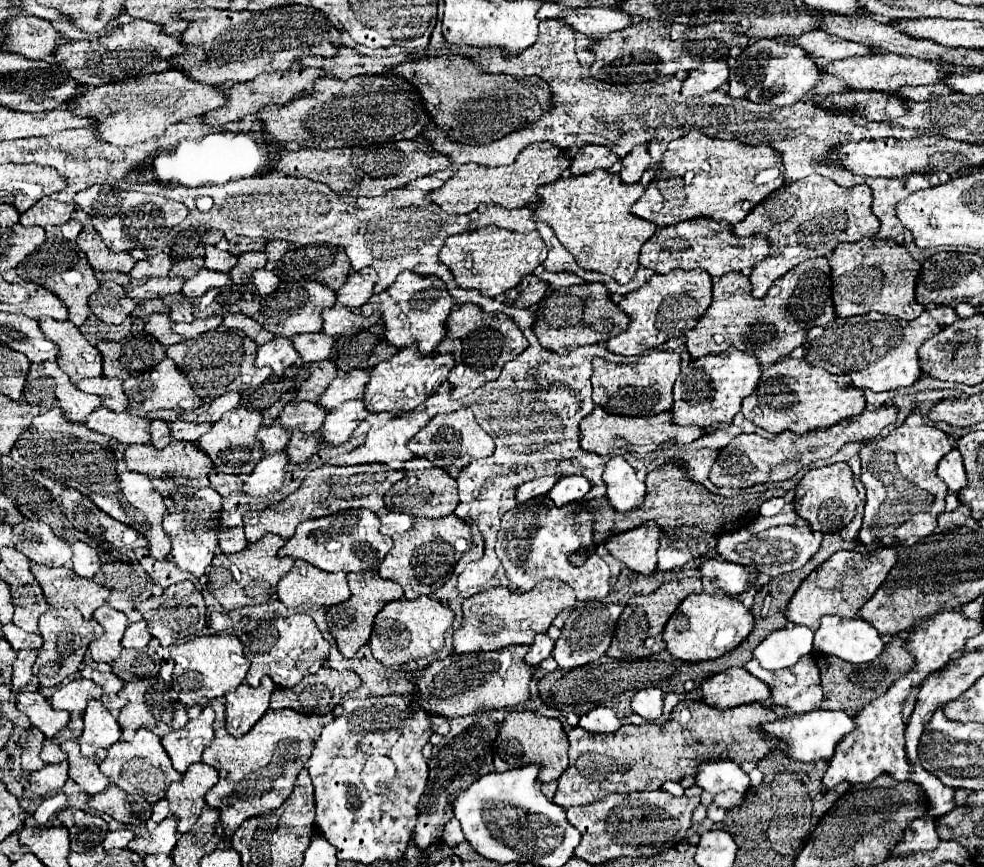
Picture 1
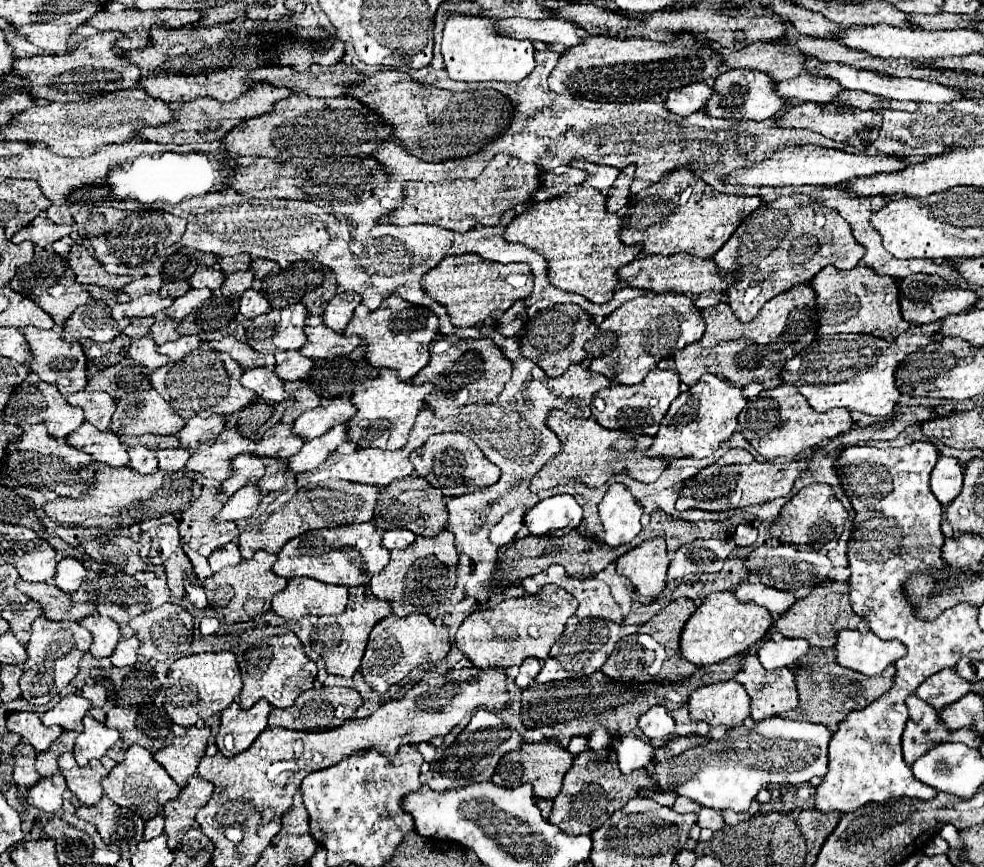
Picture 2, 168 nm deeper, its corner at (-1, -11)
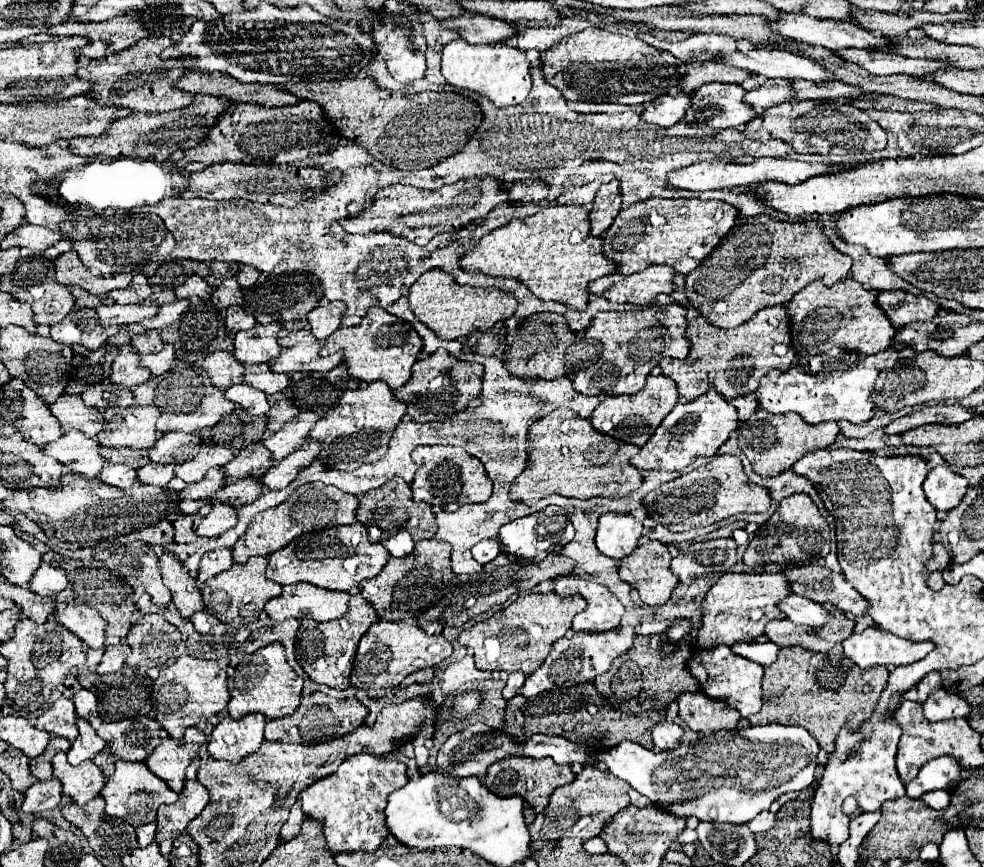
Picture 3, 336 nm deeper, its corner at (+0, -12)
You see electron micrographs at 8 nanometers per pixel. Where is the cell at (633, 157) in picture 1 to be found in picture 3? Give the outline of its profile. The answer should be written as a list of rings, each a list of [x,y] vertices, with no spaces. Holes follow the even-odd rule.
[[[613,179],[611,183],[601,185],[597,191],[597,197],[591,209],[591,233],[603,235],[619,211],[621,211],[619,181]]]

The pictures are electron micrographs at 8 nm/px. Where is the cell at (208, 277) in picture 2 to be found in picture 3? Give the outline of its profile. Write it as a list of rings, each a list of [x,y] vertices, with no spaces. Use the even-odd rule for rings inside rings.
[[[191,275],[191,277],[187,277],[187,281],[181,287],[175,289],[175,293],[177,293],[179,299],[183,299],[183,297],[201,297],[201,299],[207,299],[207,297],[211,297],[213,287],[203,277]]]

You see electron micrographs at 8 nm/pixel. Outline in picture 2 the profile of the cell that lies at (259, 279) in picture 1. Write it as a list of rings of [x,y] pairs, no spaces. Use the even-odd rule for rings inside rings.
[[[246,290],[240,298],[240,310],[238,310],[238,316],[244,318],[244,320],[252,320],[264,312],[270,310],[270,304],[266,300],[266,296],[262,296],[260,292],[256,290]]]

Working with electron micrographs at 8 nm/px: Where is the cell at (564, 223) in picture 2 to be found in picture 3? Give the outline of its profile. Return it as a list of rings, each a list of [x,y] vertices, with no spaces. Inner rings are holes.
[[[555,205],[525,219],[511,219],[507,225],[485,235],[473,251],[465,253],[461,265],[467,271],[483,271],[497,277],[523,279],[539,299],[567,303],[569,307],[579,311],[585,311],[589,305],[589,283],[603,275],[615,273],[617,269],[615,261],[603,255],[603,237],[591,235],[589,211],[583,205]]]

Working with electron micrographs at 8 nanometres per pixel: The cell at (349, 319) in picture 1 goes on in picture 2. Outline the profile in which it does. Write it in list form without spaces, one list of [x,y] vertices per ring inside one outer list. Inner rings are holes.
[[[318,324],[314,328],[306,326],[304,334],[306,334],[306,344],[304,344],[304,348],[300,352],[302,352],[302,356],[306,356],[310,360],[346,356],[346,354],[352,352],[352,348],[362,344],[362,340],[358,336],[346,338],[340,332],[328,330],[324,324]]]

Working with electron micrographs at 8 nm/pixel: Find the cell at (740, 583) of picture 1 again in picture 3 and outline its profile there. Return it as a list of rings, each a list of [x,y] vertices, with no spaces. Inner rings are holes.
[[[787,595],[781,603],[779,609],[785,613],[787,619],[791,619],[793,623],[799,625],[807,625],[807,627],[821,627],[827,621],[827,613],[829,609],[825,609],[825,605],[819,605],[811,599],[799,597],[799,595]]]

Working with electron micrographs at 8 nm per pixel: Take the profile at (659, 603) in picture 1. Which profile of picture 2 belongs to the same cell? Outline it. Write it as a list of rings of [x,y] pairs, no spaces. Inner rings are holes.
[[[688,598],[670,602],[660,614],[656,614],[650,622],[640,626],[638,634],[628,636],[616,644],[616,650],[610,654],[610,658],[602,666],[602,672],[612,680],[622,680],[622,682],[634,680],[634,682],[672,684],[678,680],[688,680],[688,676],[696,672],[696,666],[688,664],[688,660],[682,658],[680,634],[694,610],[696,610],[696,606]]]

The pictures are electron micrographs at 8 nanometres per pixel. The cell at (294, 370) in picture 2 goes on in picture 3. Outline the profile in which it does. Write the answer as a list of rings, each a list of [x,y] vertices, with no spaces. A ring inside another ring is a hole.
[[[259,363],[259,365],[247,367],[245,383],[265,391],[267,395],[273,395],[273,393],[285,391],[285,387],[291,383],[291,375],[269,371],[269,363]]]

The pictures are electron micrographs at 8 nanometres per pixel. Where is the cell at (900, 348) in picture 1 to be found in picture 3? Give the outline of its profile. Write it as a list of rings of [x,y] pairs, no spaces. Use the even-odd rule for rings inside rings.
[[[891,347],[875,355],[863,355],[859,357],[859,365],[855,369],[847,369],[847,373],[831,373],[831,377],[823,377],[823,373],[815,373],[811,377],[807,367],[801,367],[799,361],[791,365],[791,369],[771,369],[757,389],[757,401],[759,407],[771,411],[771,413],[799,413],[807,423],[821,423],[821,421],[839,421],[849,419],[851,423],[867,423],[875,417],[879,411],[873,403],[875,393],[875,379],[877,375],[889,367],[891,355],[899,359],[901,347]]]

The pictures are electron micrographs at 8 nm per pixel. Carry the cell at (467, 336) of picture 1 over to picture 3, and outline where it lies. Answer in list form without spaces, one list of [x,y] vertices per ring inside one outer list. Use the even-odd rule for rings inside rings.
[[[437,349],[425,359],[419,359],[419,365],[415,365],[415,373],[411,375],[411,381],[399,387],[395,391],[395,397],[399,401],[407,401],[407,415],[411,415],[413,421],[417,423],[443,421],[467,409],[467,405],[481,395],[483,373],[485,371],[481,363],[465,363],[455,359],[447,349]]]

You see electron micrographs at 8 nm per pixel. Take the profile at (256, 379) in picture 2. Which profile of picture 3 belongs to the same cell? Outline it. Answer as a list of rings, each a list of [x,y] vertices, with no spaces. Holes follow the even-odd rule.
[[[239,383],[239,385],[233,385],[231,389],[227,389],[227,399],[241,405],[251,417],[265,415],[271,409],[267,395],[247,383]]]

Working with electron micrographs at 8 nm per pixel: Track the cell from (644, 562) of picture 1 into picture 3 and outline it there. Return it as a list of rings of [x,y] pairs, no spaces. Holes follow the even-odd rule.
[[[649,541],[621,561],[619,577],[639,591],[643,603],[661,605],[671,597],[677,585],[677,577],[669,565],[671,555],[667,545]]]

